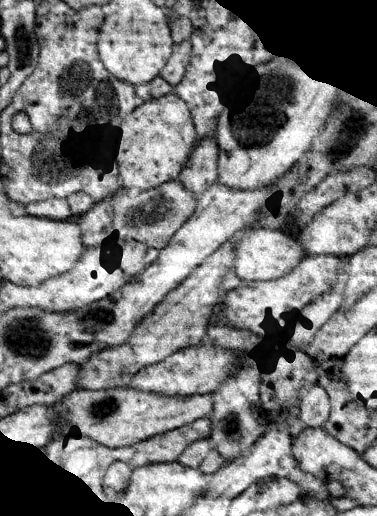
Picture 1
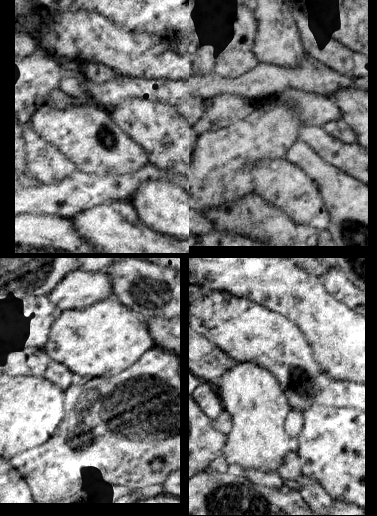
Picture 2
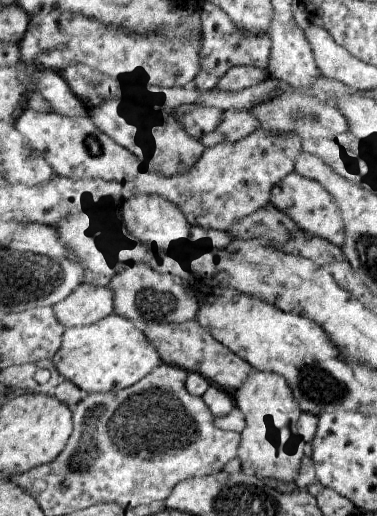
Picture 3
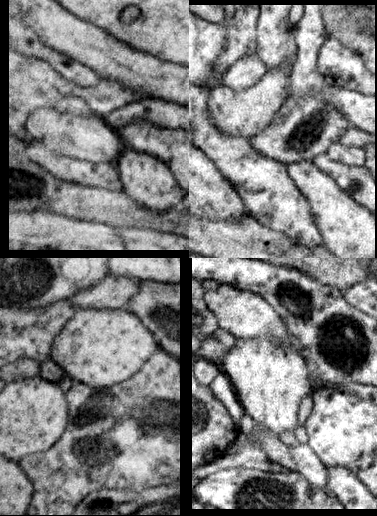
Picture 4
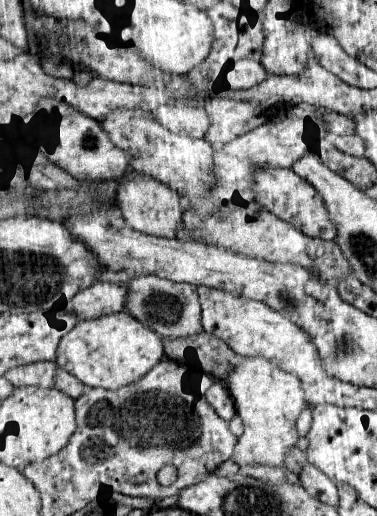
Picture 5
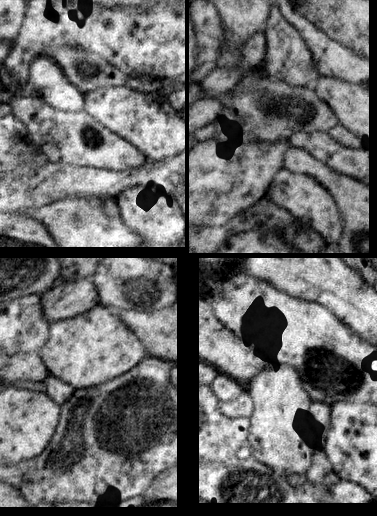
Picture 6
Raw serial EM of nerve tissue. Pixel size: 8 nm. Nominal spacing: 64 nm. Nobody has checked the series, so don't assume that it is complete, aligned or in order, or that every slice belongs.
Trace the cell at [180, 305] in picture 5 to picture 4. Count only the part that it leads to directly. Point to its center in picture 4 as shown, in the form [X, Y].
[169, 309]

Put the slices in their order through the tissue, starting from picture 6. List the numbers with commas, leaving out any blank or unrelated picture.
6, 3, 2, 5, 1, 4

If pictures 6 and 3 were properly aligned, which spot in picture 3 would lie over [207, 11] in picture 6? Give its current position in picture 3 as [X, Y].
[216, 16]

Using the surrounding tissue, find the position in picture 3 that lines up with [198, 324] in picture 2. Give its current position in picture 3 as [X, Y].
[210, 325]

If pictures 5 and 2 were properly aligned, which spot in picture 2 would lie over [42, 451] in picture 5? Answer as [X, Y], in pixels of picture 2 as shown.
[33, 437]

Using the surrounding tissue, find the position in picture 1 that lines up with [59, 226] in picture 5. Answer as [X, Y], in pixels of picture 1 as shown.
[286, 167]

